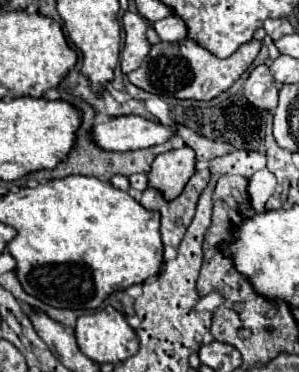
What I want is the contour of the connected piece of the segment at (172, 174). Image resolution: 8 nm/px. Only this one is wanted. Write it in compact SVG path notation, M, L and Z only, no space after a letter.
M182 146L178 150L168 150L158 154L152 162L152 170L148 172L148 180L150 186L160 190L166 200L174 200L184 190L186 182L194 176L194 172L196 172L196 152L190 146Z

